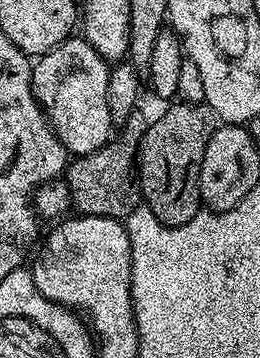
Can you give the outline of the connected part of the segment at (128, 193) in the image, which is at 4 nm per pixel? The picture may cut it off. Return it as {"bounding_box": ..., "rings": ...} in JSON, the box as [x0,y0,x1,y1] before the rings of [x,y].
{"bounding_box":[66,111,149,220],"rings":[[[136,111],[124,123],[124,128],[108,144],[89,155],[73,158],[66,168],[66,180],[72,194],[72,207],[79,214],[94,217],[110,217],[127,220],[134,208],[141,206],[142,198],[138,190],[137,152],[140,142],[149,127],[149,120]]]}

